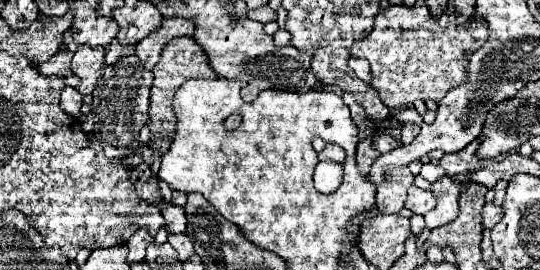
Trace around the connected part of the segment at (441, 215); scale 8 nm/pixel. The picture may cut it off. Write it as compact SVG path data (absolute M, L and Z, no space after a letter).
M444 175L434 185L432 193L436 193L436 207L424 215L426 229L432 231L444 223L450 223L459 214L459 196L463 184L453 182L450 177Z

